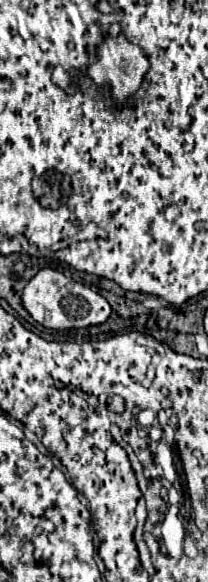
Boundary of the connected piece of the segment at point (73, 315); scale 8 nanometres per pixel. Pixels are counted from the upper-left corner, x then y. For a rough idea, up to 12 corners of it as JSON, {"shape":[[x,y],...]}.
{"shape":[[55,269],[23,289],[25,311],[47,329],[81,329],[109,303]]}

